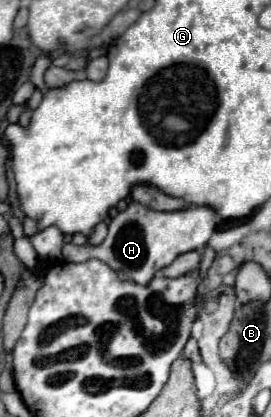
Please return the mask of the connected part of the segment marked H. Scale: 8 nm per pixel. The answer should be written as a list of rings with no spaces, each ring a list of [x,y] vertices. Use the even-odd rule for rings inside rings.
[[[129,203],[129,207],[109,223],[109,233],[101,245],[73,245],[67,243],[63,247],[63,259],[81,263],[91,257],[103,261],[119,275],[125,275],[129,281],[133,279],[139,285],[147,285],[151,277],[161,271],[163,267],[171,265],[175,257],[187,251],[199,251],[207,245],[209,237],[215,231],[213,211],[209,207],[191,207],[183,211],[153,211],[149,207],[143,207],[141,203]]]

